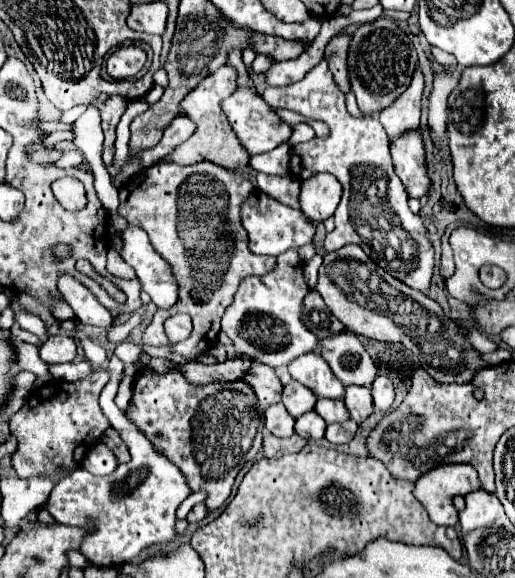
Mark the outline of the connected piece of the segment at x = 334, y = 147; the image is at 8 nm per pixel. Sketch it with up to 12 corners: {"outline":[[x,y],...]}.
{"outline":[[327,61],[269,105],[329,125],[291,149],[305,181],[343,185],[325,251],[359,245],[427,291],[435,251],[389,137],[345,109]]}

